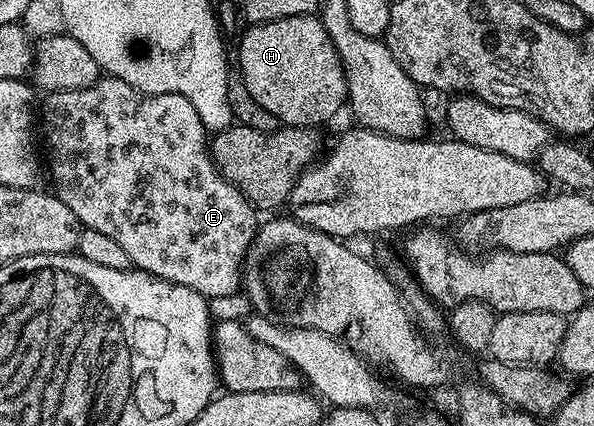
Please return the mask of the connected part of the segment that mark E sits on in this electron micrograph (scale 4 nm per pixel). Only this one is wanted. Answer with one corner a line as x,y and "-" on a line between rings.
102,75
98,77
95,83
91,83
87,87
82,89
72,89
71,91
59,91
58,93
50,92
49,97
45,101
45,106
40,106
39,109
39,129
45,132
45,149
43,145
43,153
49,156
49,173
53,176
52,188
55,190
55,196
59,198
63,203
67,203
67,207
71,207
71,211
77,217
77,220
81,222
82,226
87,229
94,229
100,231
102,235
111,235
111,239
115,239
115,243
120,243
123,247
123,251
127,251
130,262
136,268
140,269
143,273
150,273
152,277
158,277
164,281
170,281
176,285
182,285
183,287
191,287
191,291
201,293
205,298
210,299
212,297
227,296
232,293
238,292
243,285
243,266
245,263
245,253
251,247
253,237
257,234
257,227
259,224
258,210
252,205
247,198
236,189
228,179
221,174
220,169
217,168
217,163
213,159
211,152
211,134
206,129
203,119
199,119
199,111
195,111
195,107
191,107
191,103
187,99
183,99
183,95
175,95
174,93
168,93
167,95
155,95
154,93
140,93
135,87
131,87
131,83
123,83
123,79
118,77
111,77
108,75

